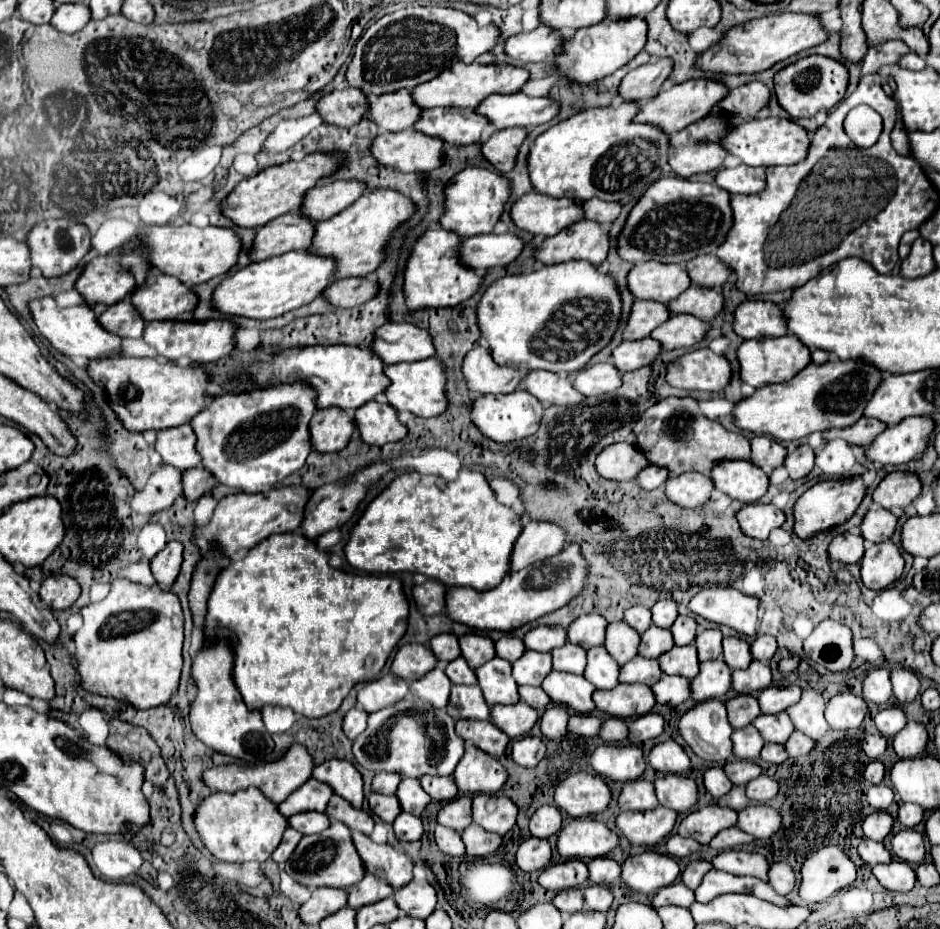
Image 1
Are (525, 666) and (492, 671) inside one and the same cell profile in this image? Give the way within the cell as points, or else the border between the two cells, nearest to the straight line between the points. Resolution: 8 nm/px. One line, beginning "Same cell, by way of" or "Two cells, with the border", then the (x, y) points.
Two cells, with the border (512, 664), (512, 675), (514, 676), (514, 681), (519, 686)

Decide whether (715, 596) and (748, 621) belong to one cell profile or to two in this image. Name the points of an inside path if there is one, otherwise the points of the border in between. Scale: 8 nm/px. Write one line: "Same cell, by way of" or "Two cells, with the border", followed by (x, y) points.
Same cell, by way of (733, 610)

